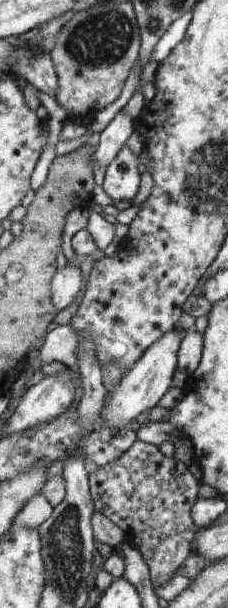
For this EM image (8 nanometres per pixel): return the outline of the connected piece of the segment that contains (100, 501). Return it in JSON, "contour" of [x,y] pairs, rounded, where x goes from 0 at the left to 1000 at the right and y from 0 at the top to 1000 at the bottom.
{"contour":[[[618,724],[504,760],[447,763],[395,780],[395,809],[421,844],[461,845],[522,865],[544,867],[548,890],[605,901],[654,931],[675,964],[750,957],[768,939],[838,916],[842,893],[868,868],[842,852],[846,832],[868,826],[873,796],[829,770],[750,750],[724,750],[697,734]]]}

